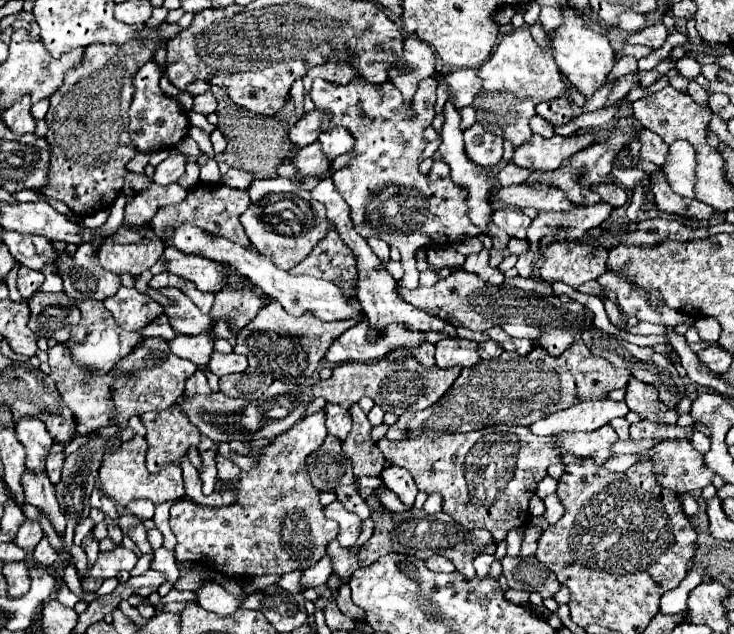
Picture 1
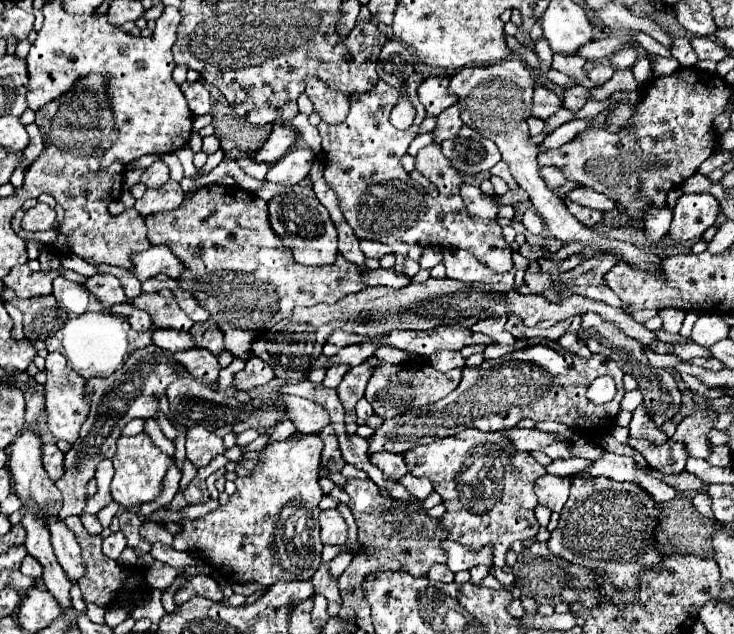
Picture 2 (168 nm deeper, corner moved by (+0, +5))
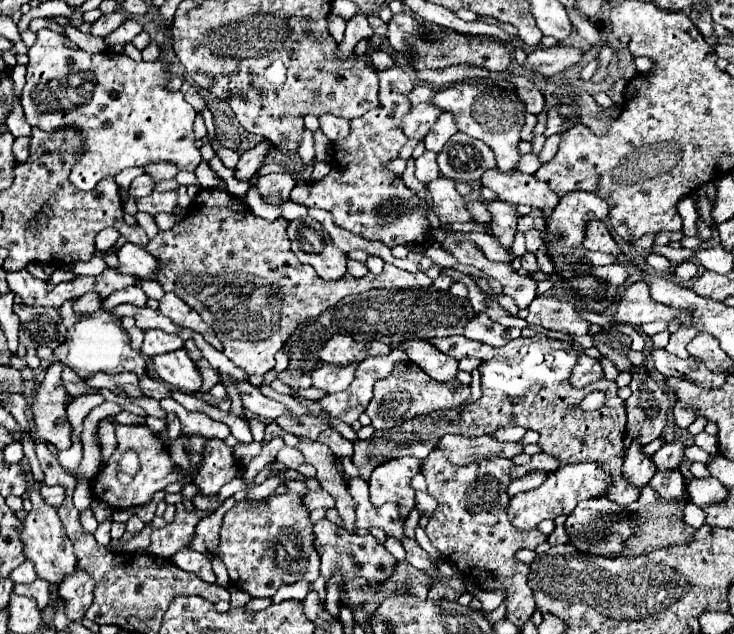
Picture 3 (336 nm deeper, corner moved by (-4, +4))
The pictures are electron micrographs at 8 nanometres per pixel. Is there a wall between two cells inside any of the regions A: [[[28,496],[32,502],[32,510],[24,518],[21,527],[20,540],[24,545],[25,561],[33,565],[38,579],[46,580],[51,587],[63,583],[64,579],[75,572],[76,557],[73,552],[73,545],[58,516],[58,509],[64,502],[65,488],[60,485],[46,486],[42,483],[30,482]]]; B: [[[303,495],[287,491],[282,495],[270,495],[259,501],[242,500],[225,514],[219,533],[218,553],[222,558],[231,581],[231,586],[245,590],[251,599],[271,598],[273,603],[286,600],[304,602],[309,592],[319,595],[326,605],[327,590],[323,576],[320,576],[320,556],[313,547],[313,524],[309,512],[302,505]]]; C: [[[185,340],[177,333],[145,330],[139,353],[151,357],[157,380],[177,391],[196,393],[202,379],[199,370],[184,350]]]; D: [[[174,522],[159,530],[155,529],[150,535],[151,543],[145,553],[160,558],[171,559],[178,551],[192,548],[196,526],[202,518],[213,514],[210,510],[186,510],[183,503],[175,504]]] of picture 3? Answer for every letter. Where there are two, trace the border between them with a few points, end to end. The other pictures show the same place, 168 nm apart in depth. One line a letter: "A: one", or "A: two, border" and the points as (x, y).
A: two, border (41, 484), (39, 488), (41, 497), (56, 508)
B: two, border (319, 575), (313, 581), (299, 580), (284, 584), (271, 599)
C: two, border (182, 348), (159, 353), (151, 357)
D: one

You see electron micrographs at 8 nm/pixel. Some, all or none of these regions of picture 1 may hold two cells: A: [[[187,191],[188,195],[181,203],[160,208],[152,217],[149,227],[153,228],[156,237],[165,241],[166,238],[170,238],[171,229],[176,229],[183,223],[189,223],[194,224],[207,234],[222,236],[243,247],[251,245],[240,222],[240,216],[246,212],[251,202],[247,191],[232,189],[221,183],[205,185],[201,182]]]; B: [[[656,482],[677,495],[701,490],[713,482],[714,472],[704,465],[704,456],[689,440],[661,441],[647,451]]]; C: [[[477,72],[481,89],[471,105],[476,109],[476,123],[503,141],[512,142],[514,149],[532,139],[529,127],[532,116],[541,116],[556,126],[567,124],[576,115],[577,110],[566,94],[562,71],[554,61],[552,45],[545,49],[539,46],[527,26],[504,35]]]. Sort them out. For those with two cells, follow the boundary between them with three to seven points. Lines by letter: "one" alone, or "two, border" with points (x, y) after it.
A: one
B: one
C: two, border (565, 94), (541, 101), (535, 107), (537, 114)

